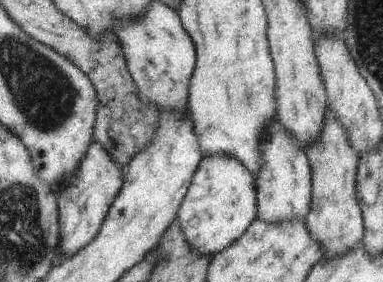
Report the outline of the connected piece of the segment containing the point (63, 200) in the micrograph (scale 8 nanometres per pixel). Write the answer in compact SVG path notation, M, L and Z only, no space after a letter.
M95 141L89 147L89 153L85 161L81 163L81 169L71 177L69 183L65 183L65 189L57 193L59 209L61 209L61 255L65 259L75 257L79 251L89 247L99 235L101 227L105 227L105 219L109 219L109 211L113 203L117 203L117 197L121 195L121 189L125 187L125 173L113 159L107 155L107 151Z

